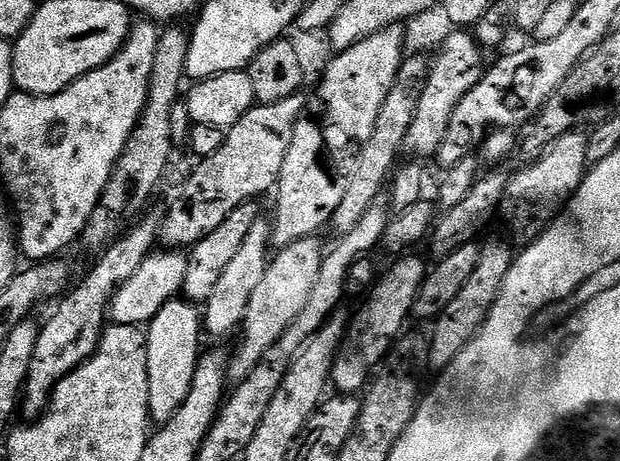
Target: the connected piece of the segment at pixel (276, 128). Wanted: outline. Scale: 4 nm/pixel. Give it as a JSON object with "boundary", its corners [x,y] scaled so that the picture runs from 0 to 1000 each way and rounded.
{"boundary":[[[487,204],[468,206],[445,223],[419,223],[403,232],[395,254],[389,254],[389,262],[365,278],[360,312],[350,323],[350,332],[313,356],[316,362],[310,367],[302,399],[290,410],[289,425],[271,445],[269,460],[261,460],[253,508],[255,525],[269,540],[306,540],[331,514],[337,514],[337,505],[344,505],[344,497],[350,497],[350,488],[356,488],[356,479],[363,479],[369,462],[376,462],[376,453],[382,453],[390,440],[416,434],[416,423],[427,421],[431,412],[435,416],[450,395],[460,332],[466,332],[469,291],[490,230],[492,215]]]}

